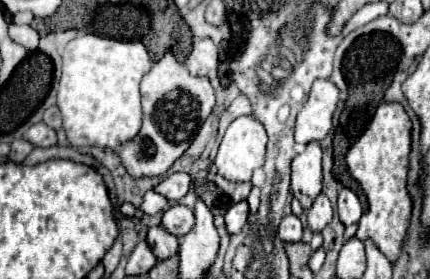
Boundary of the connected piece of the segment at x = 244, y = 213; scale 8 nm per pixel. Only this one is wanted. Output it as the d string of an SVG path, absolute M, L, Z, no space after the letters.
M245 201L233 205L233 207L225 213L227 233L229 233L229 235L241 233L241 229L247 225L247 217L249 217L249 205L247 205Z

